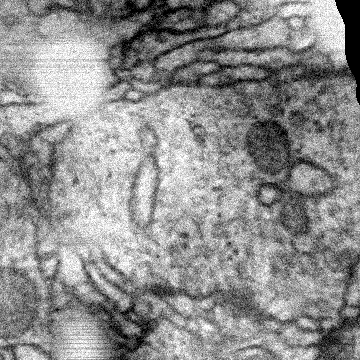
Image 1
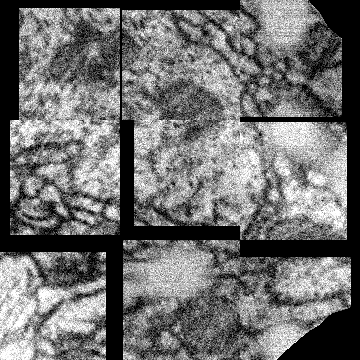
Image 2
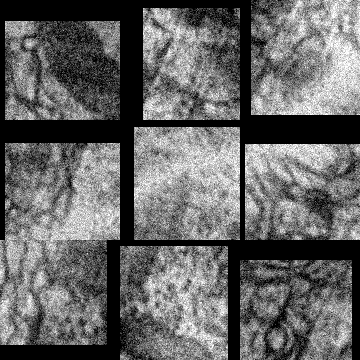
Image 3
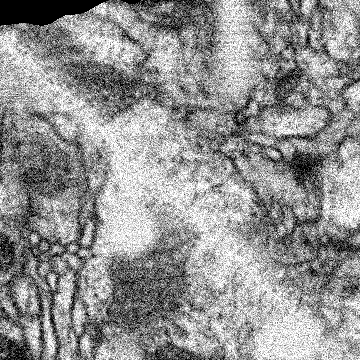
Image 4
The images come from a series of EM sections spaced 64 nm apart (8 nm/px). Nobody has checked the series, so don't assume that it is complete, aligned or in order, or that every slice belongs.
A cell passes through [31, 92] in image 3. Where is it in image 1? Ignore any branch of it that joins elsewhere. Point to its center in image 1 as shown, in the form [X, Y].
[9, 97]

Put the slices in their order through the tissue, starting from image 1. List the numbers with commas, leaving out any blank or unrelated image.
1, 2, 4, 3

